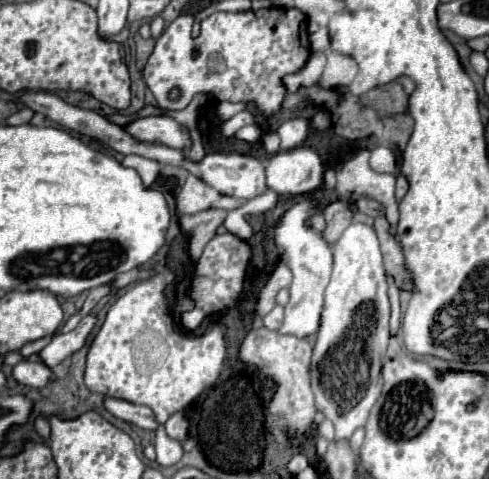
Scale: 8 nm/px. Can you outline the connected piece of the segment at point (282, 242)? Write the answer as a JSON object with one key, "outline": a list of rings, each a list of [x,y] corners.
{"outline":[[[312,200],[294,204],[276,224],[274,230],[276,246],[282,254],[282,260],[294,274],[290,284],[290,302],[286,304],[286,318],[280,328],[282,334],[306,338],[310,334],[316,334],[318,330],[322,312],[322,294],[330,282],[330,272],[332,272],[332,248],[324,242],[322,230],[324,230],[322,208]]]}

